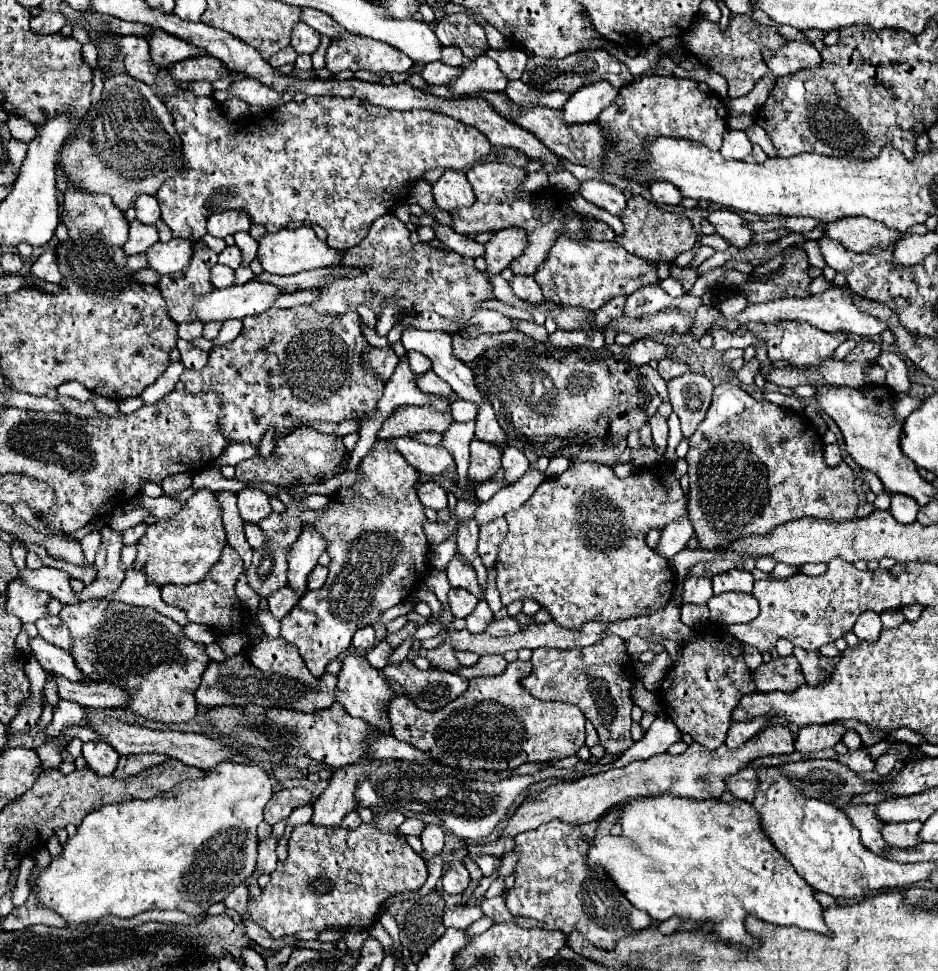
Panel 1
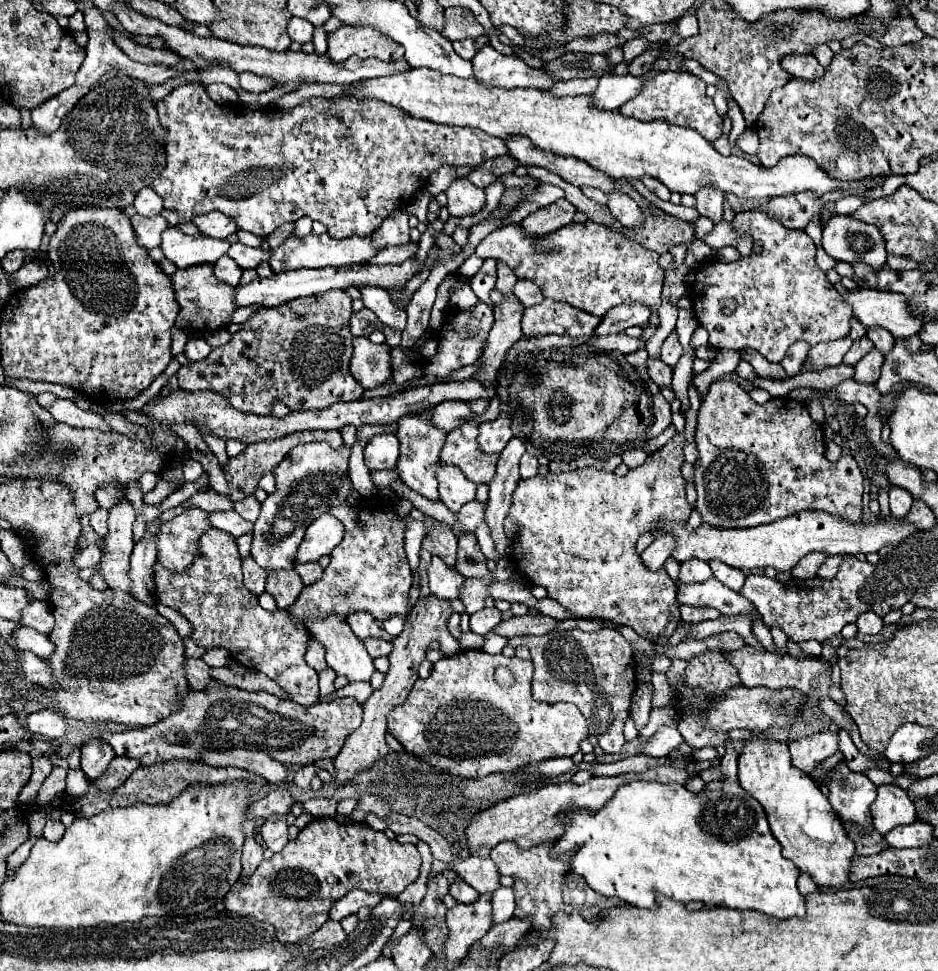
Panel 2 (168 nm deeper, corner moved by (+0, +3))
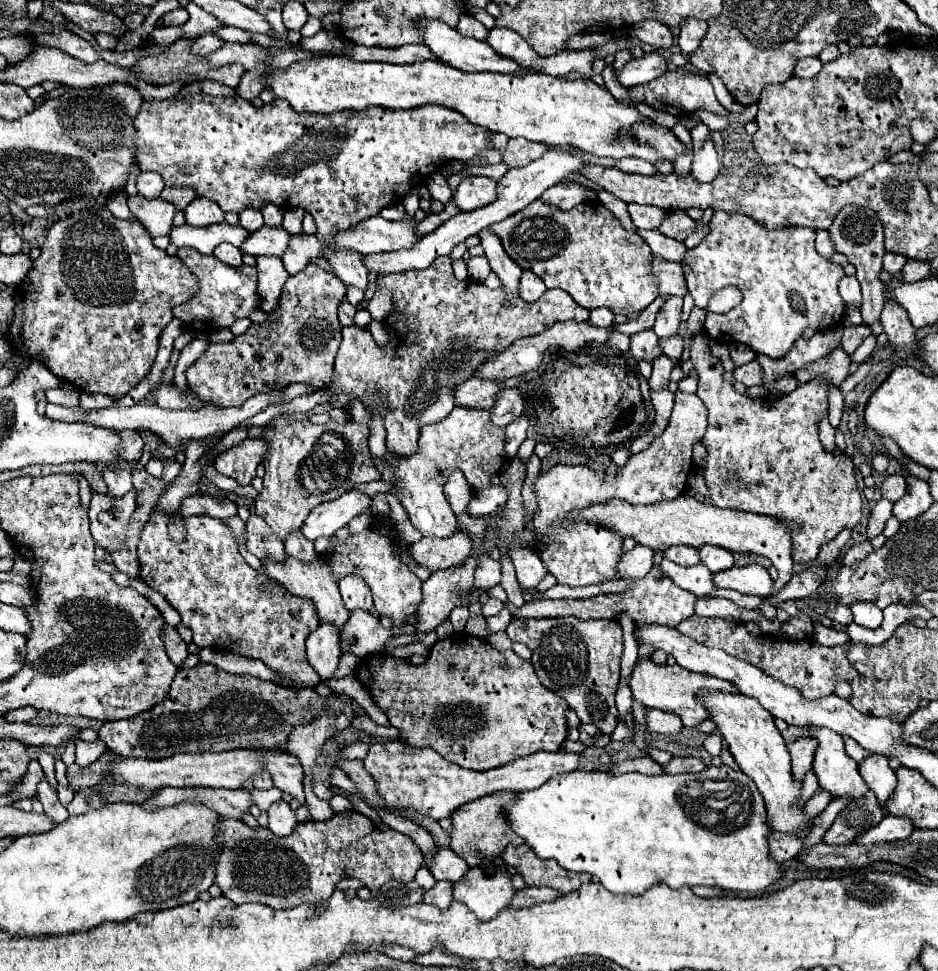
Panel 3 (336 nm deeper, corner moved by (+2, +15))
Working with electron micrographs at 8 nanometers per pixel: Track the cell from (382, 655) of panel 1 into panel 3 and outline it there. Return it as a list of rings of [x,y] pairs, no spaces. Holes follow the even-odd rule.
[[[355,609],[351,613],[345,629],[341,629],[341,635],[343,635],[341,649],[343,649],[343,653],[353,653],[357,657],[365,657],[365,655],[381,651],[383,645],[389,641],[389,637],[403,635],[407,631],[415,633],[415,625],[409,625],[403,629],[383,629],[377,615]],[[347,639],[353,639],[353,643],[347,643]]]

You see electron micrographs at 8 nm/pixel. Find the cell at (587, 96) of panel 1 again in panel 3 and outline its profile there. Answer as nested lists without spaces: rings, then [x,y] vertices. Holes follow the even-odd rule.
[[[649,51],[645,53],[645,57],[631,59],[623,69],[619,69],[617,79],[623,87],[633,87],[657,79],[659,73],[665,73],[667,69],[669,69],[667,59],[657,51]]]

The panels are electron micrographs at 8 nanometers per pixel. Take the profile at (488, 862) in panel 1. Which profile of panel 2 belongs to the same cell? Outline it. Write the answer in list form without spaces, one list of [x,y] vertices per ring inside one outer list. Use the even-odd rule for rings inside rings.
[[[503,841],[497,847],[491,849],[491,859],[499,869],[499,875],[511,875],[515,879],[513,891],[515,891],[515,917],[529,919],[533,929],[553,929],[553,915],[557,911],[571,911],[577,909],[585,921],[599,923],[601,911],[611,907],[629,907],[625,901],[617,901],[613,897],[603,897],[601,893],[595,893],[581,877],[571,875],[571,855],[573,851],[567,851],[557,857],[549,857],[555,841],[545,841],[543,845],[533,845],[531,849],[519,849],[513,841]]]

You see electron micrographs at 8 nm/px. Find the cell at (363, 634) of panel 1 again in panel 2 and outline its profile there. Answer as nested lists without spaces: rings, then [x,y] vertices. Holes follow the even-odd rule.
[[[365,611],[351,613],[351,615],[347,617],[347,623],[349,623],[349,627],[353,629],[353,633],[355,633],[361,641],[365,641],[365,639],[369,639],[369,637],[379,637],[379,639],[391,642],[394,639],[385,629],[381,629],[381,627],[375,623],[375,619],[373,619],[369,613],[365,613]]]

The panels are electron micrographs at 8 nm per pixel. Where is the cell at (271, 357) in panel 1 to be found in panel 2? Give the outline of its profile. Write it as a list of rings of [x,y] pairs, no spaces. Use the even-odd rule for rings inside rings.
[[[337,289],[321,295],[293,299],[279,307],[259,309],[249,317],[249,321],[245,321],[239,327],[237,333],[231,335],[229,343],[215,347],[201,361],[183,365],[177,373],[179,387],[189,391],[203,391],[203,389],[219,391],[227,397],[233,409],[255,415],[269,415],[277,399],[283,401],[291,411],[327,409],[337,401],[363,399],[365,389],[349,373],[349,361],[353,353],[351,345],[353,335],[349,329],[349,317],[353,313],[351,303],[353,299],[343,289]]]

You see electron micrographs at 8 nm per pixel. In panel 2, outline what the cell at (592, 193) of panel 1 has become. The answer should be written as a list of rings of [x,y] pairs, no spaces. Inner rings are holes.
[[[607,193],[607,207],[623,225],[635,227],[643,221],[639,205],[625,193]]]

